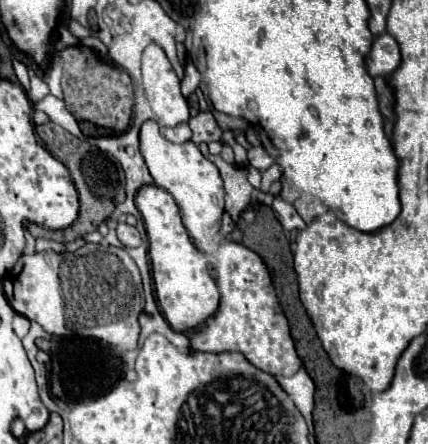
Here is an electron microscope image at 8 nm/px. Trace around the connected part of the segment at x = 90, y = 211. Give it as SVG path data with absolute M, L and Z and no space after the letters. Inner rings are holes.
M47 123L47 125L39 125L35 127L37 135L41 137L41 141L45 143L45 147L59 159L63 161L63 165L69 169L71 179L77 187L79 193L79 217L77 221L61 231L53 231L51 241L61 241L61 243L69 243L93 229L97 229L97 225L105 219L109 219L109 215L113 213L113 209L125 199L125 175L121 169L121 163L109 155L103 153L101 149L97 149L95 145L77 139L75 135L71 135L69 131L65 131L63 127L55 125L55 123Z

